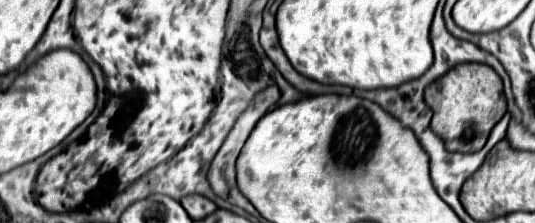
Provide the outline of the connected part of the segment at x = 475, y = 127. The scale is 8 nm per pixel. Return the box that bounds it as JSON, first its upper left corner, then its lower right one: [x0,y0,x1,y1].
[424,63,506,153]

